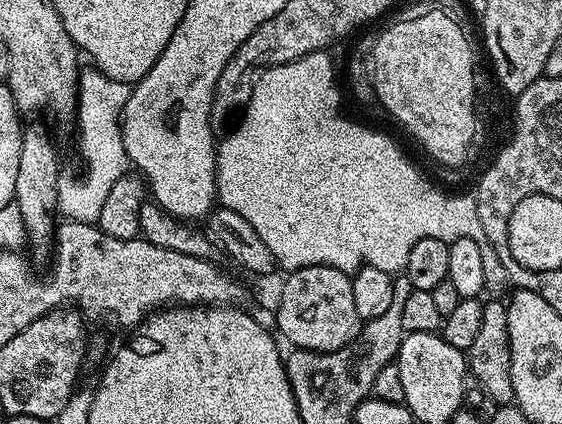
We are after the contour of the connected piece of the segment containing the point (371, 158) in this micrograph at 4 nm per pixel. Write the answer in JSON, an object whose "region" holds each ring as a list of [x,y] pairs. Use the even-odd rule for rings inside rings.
{"region":[[[316,51],[300,57],[296,61],[287,62],[286,65],[275,66],[260,74],[259,80],[255,84],[254,92],[251,93],[251,100],[242,111],[240,123],[236,129],[229,134],[228,139],[224,139],[217,147],[216,155],[216,197],[219,205],[233,212],[238,212],[239,216],[251,225],[263,243],[276,242],[276,238],[268,238],[268,230],[272,234],[288,234],[280,246],[284,250],[292,250],[292,254],[284,254],[288,262],[300,262],[304,254],[296,254],[296,250],[308,250],[308,246],[316,246],[316,254],[308,254],[308,258],[320,258],[320,266],[333,266],[346,275],[353,275],[362,266],[373,266],[382,272],[393,276],[399,275],[403,271],[406,260],[410,260],[410,248],[418,244],[418,240],[433,238],[450,243],[459,238],[480,242],[484,229],[482,220],[478,216],[475,197],[464,194],[443,194],[436,186],[431,186],[422,175],[416,171],[416,166],[400,151],[400,146],[392,138],[387,138],[380,130],[371,130],[368,126],[363,126],[360,122],[351,122],[344,115],[342,108],[342,94],[336,78],[336,66],[329,57],[327,51]],[[452,206],[460,206],[460,230],[452,230]]]}

